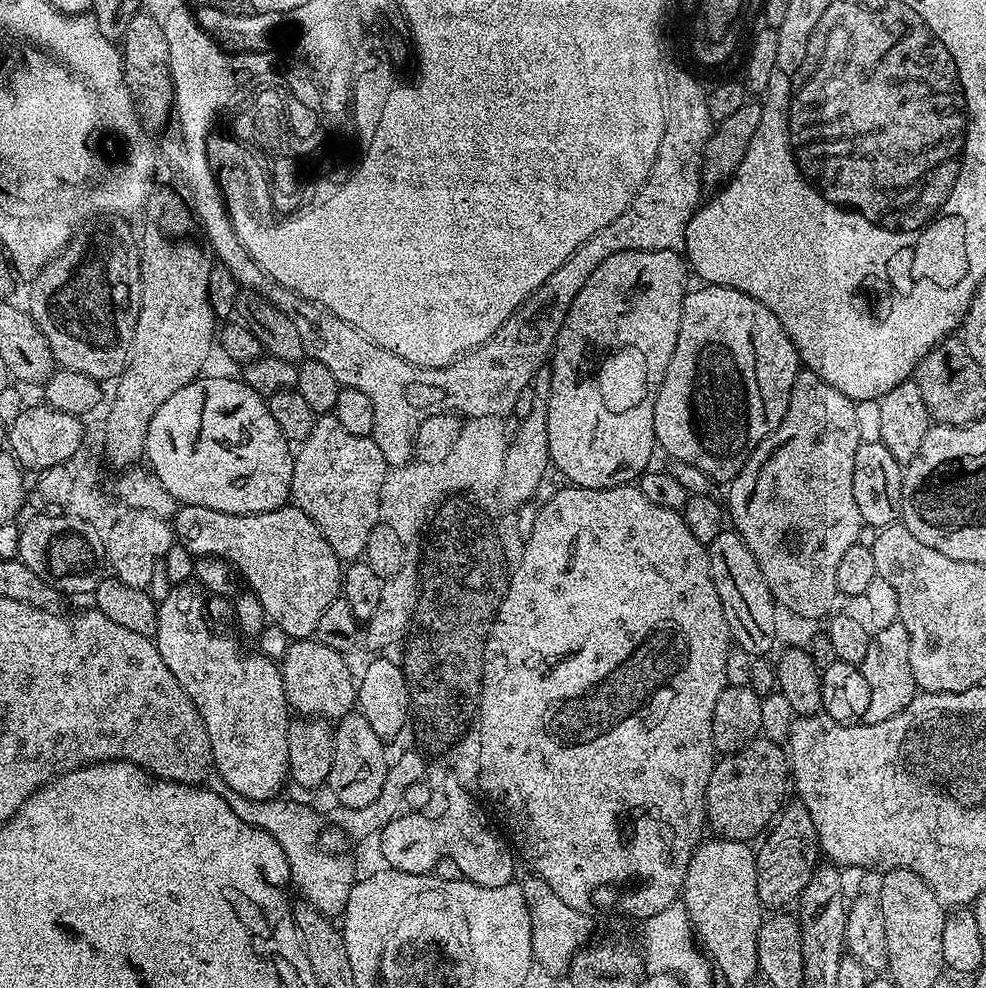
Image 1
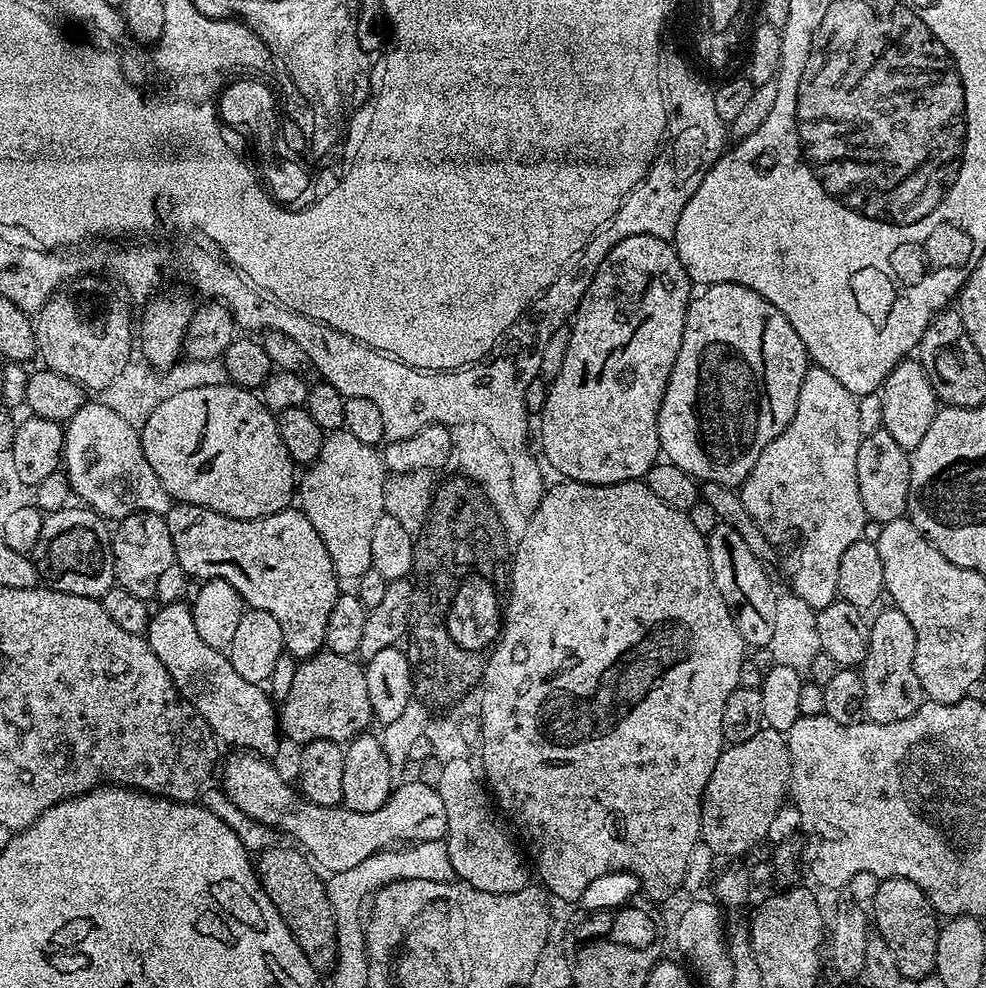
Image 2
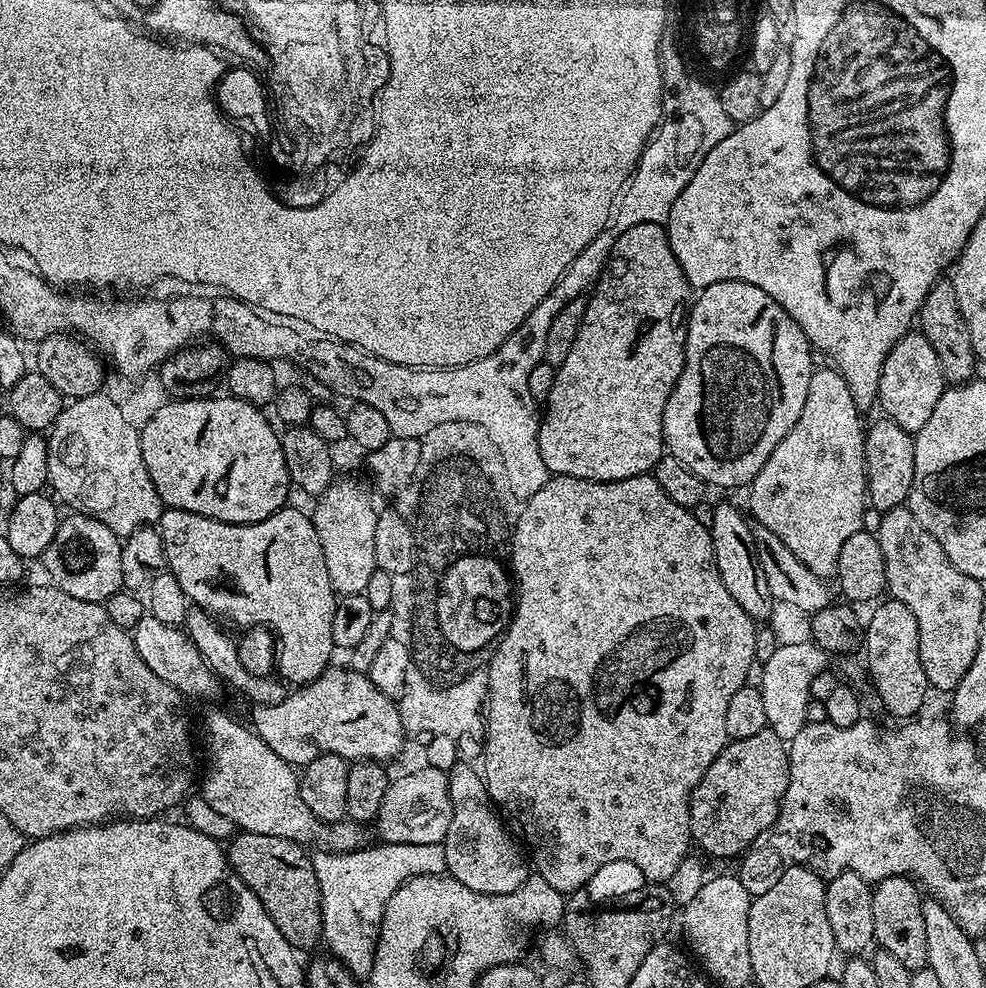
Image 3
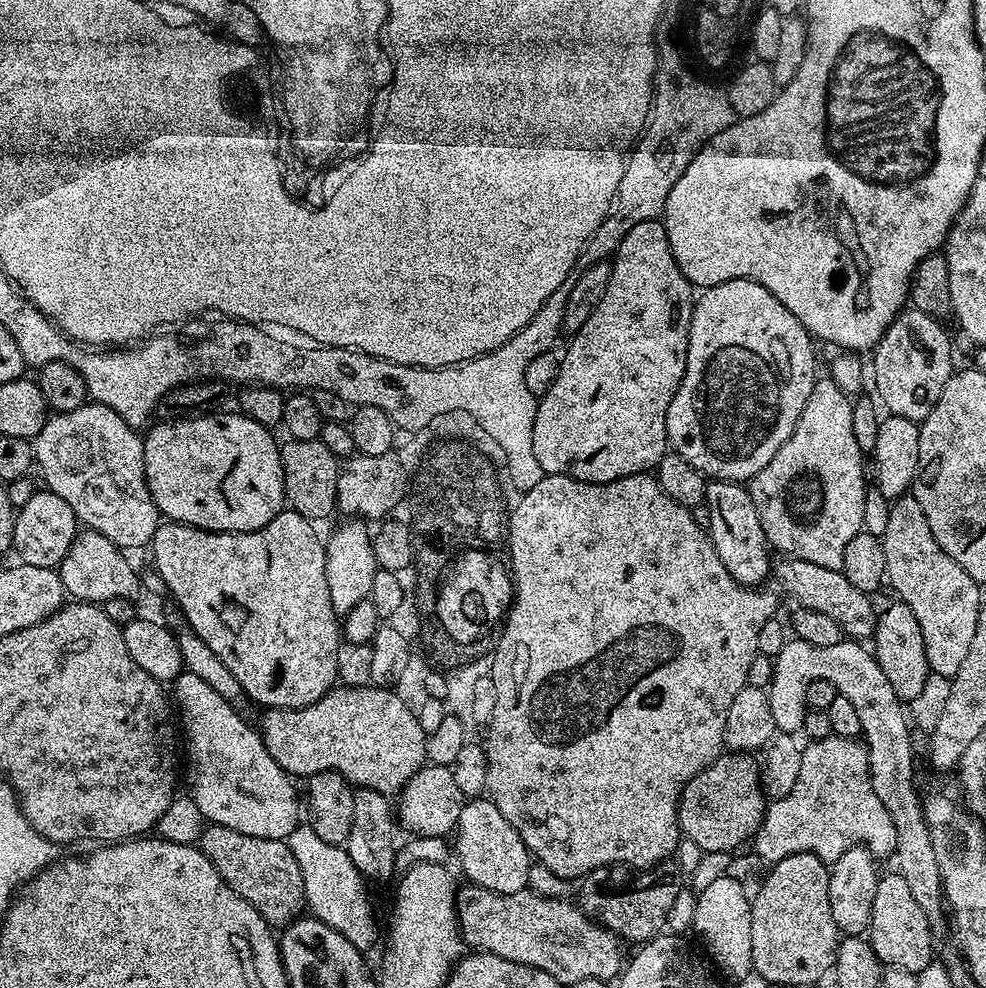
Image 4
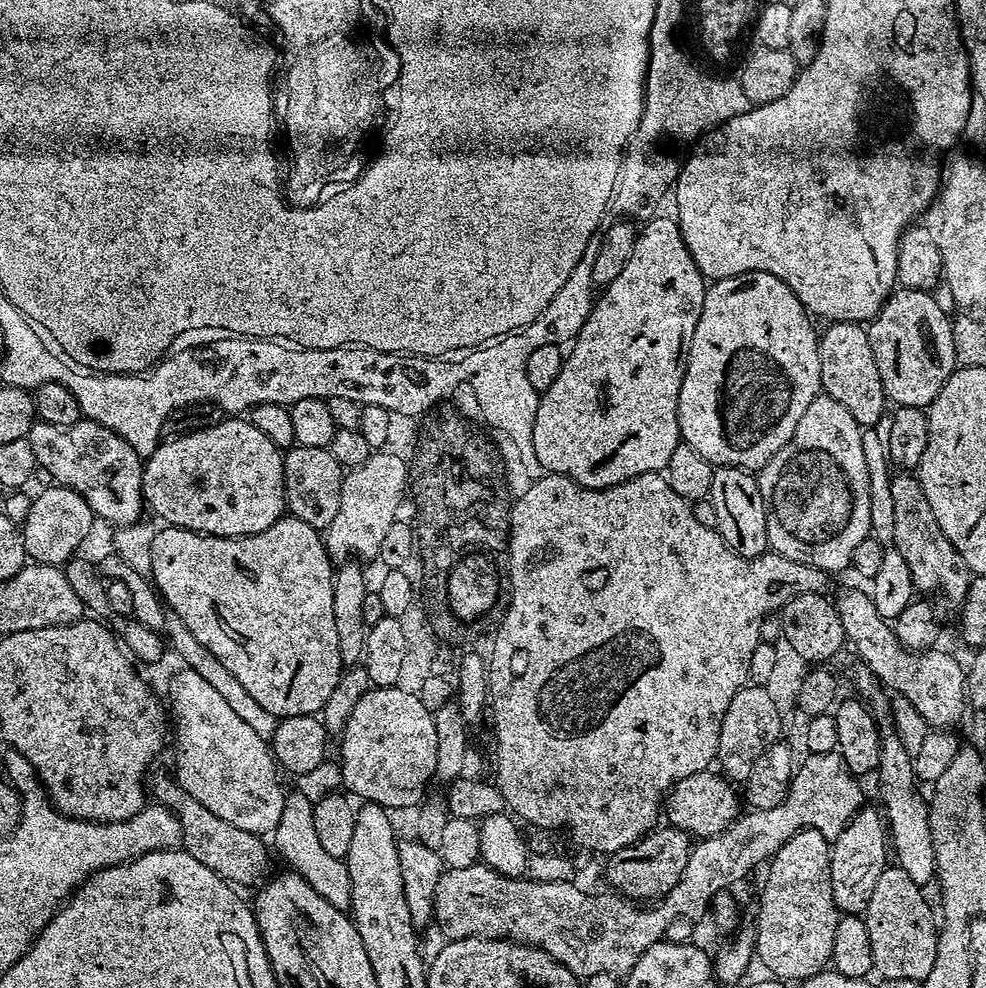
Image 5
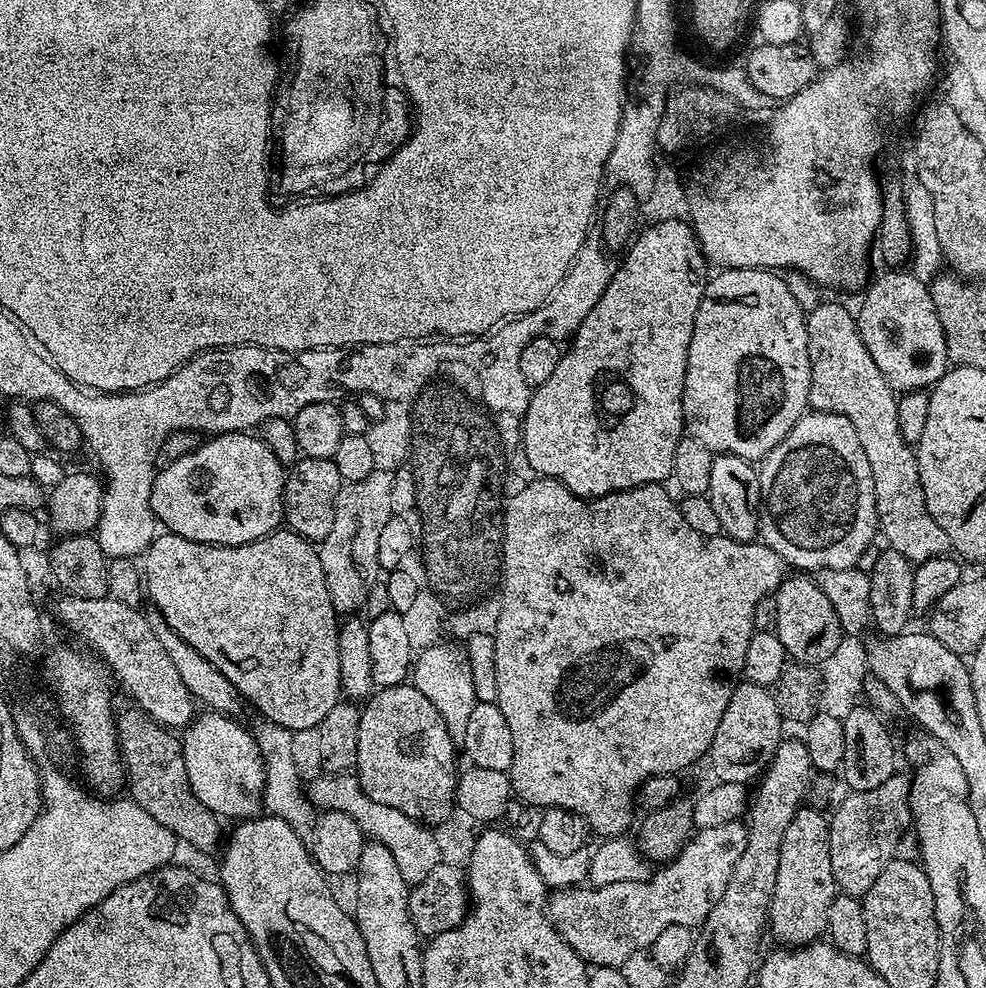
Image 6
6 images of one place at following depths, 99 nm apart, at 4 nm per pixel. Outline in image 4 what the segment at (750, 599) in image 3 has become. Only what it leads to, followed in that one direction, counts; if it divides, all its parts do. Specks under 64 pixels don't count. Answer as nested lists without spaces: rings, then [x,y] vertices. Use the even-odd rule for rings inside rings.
[[[712,480],[708,486],[706,497],[710,522],[706,529],[712,537],[712,545],[722,558],[722,566],[740,584],[749,586],[759,585],[760,580],[769,579],[770,560],[768,564],[768,552],[770,545],[764,537],[762,522],[758,518],[758,510],[752,501],[751,491],[743,483],[730,480]]]

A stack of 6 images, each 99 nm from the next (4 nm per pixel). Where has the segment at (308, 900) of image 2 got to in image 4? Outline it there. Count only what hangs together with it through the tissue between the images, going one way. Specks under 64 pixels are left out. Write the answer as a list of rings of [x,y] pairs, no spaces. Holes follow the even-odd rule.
[[[208,824],[200,835],[198,847],[210,858],[221,878],[246,898],[268,925],[283,926],[305,911],[302,871],[285,841],[254,838],[250,834],[238,834],[238,830],[230,830],[230,826]]]

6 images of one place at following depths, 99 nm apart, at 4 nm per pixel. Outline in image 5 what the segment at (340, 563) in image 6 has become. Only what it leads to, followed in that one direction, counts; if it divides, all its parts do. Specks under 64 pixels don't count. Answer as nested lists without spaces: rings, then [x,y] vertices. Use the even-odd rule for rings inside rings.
[[[387,450],[373,451],[366,458],[366,462],[362,462],[362,466],[345,471],[340,512],[334,514],[334,522],[330,522],[330,526],[323,533],[324,544],[333,561],[348,562],[353,558],[375,561],[390,526],[397,523],[396,511],[400,508],[400,499],[403,496],[405,499],[409,488],[408,467]]]

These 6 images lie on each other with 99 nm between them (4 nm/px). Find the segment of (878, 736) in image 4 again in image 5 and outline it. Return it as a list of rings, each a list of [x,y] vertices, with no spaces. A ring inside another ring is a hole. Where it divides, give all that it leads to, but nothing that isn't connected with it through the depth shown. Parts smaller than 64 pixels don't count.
[[[860,666],[857,669],[856,688],[861,692],[857,693],[866,701],[879,725],[880,764],[876,767],[874,776],[875,779],[880,779],[880,800],[884,803],[882,815],[887,823],[890,848],[894,854],[896,851],[895,863],[902,870],[906,870],[906,874],[910,874],[910,878],[914,878],[916,884],[928,886],[928,883],[936,880],[936,855],[928,817],[930,804],[925,793],[924,796],[920,793],[921,785],[918,783],[913,764],[913,753],[907,752],[899,734],[892,732],[892,720],[888,717],[888,700],[884,697],[885,689],[869,668]]]

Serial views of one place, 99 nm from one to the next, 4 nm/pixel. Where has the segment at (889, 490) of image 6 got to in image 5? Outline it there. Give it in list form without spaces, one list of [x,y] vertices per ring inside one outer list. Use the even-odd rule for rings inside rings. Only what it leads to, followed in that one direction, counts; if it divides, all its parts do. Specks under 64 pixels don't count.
[[[832,322],[818,336],[818,362],[820,363],[820,387],[823,395],[834,398],[854,414],[862,426],[876,426],[884,412],[886,397],[878,366],[874,362],[874,350],[868,341],[867,331],[856,322]],[[896,474],[891,477],[891,482],[890,494],[894,500],[894,547],[900,552],[910,570],[913,589],[920,594],[932,594],[928,592],[936,592],[941,588],[948,596],[964,597],[968,593],[970,583],[968,567],[966,562],[958,559],[946,534],[942,534],[938,522],[934,522],[934,514],[926,502],[919,479],[912,474]]]

